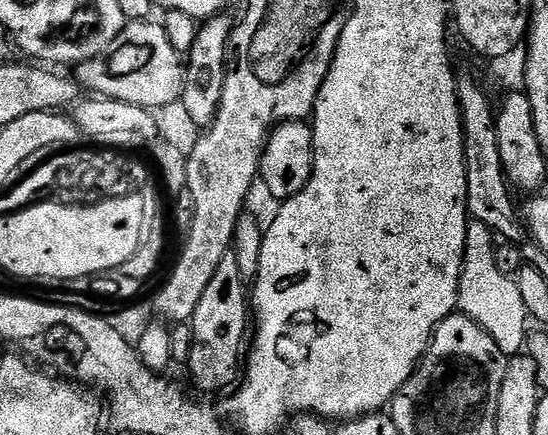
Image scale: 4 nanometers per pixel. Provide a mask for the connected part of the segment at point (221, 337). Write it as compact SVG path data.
M229 252L222 256L222 264L218 264L210 284L206 284L206 292L202 292L198 308L194 308L194 316L190 320L192 348L186 369L192 373L193 384L208 394L230 385L236 378L236 369L239 366L241 369L242 355L246 350L244 333L250 330L250 290L244 286L247 286L246 279L238 268L236 255Z

